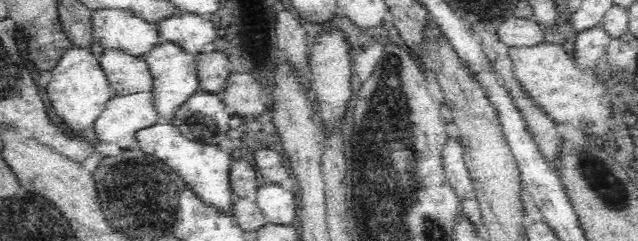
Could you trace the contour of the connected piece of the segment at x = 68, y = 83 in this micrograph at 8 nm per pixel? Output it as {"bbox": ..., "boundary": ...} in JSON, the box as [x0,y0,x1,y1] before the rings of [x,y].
{"bbox":[44,45,116,131],"boundary":[[[72,45],[61,54],[58,62],[51,68],[51,78],[44,93],[64,125],[74,131],[90,131],[98,115],[102,113],[108,101],[116,96],[110,86],[101,58],[92,54],[89,47]]]}

